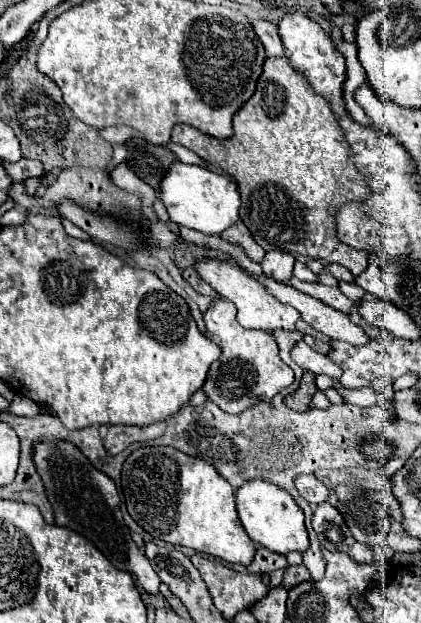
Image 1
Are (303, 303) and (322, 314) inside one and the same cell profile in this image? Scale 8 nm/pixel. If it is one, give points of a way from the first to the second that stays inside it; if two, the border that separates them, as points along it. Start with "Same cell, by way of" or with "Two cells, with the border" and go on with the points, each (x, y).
Same cell, by way of (312, 311)

